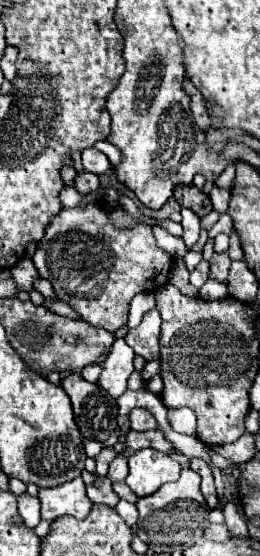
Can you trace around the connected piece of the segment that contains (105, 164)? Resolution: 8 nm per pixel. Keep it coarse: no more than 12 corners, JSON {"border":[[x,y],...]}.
{"border":[[94,147],[82,151],[86,171],[102,175],[110,169],[108,157]]}

